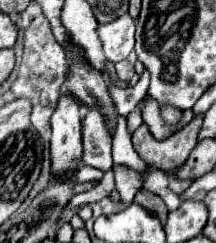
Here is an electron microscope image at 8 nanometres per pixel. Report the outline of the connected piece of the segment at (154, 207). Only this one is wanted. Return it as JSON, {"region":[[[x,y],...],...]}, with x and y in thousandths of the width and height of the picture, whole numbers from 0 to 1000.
{"region":[[[657,774],[620,811],[620,831],[718,881],[736,897],[741,914],[755,926],[764,922],[778,889],[778,860],[736,807]]]}

